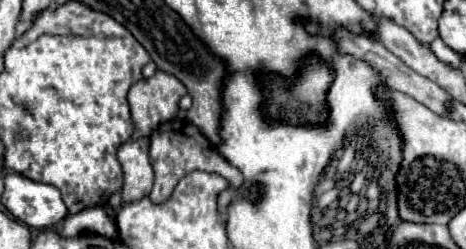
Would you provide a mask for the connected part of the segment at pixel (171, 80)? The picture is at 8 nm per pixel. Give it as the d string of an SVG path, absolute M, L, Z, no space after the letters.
M157 70L149 80L139 80L128 92L131 118L135 124L132 140L150 134L160 124L171 120L179 112L179 100L187 88L167 72Z

